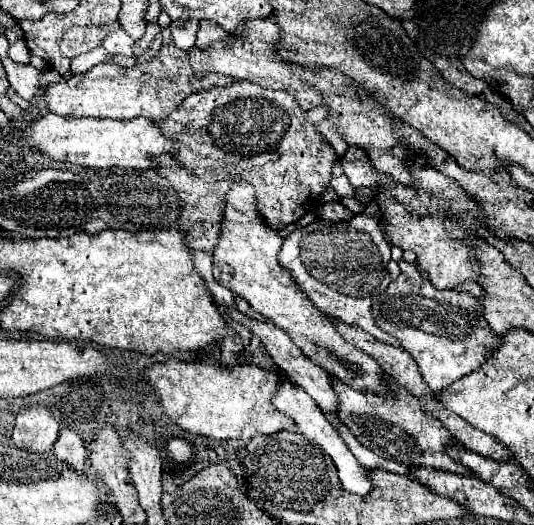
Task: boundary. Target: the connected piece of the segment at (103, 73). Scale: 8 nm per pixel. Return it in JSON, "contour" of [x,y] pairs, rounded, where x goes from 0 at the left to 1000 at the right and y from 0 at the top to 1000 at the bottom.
{"contour":[[[305,84],[298,103],[272,122],[255,122],[249,130],[230,130],[213,120],[184,122],[155,141],[137,149],[92,160],[84,187],[92,210],[129,225],[208,225],[208,229],[245,229],[245,225],[279,225],[301,229],[313,217],[328,213],[335,194],[361,175],[391,171],[399,164],[433,164],[440,149],[418,141],[361,141],[361,130],[350,114],[350,99],[339,99],[324,84]]]}

